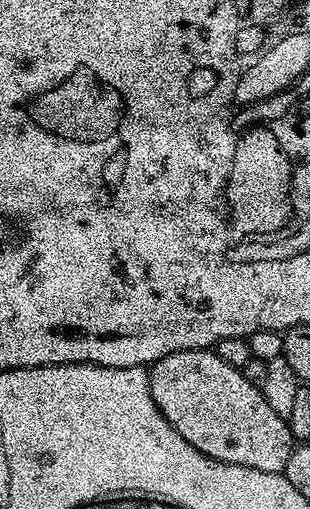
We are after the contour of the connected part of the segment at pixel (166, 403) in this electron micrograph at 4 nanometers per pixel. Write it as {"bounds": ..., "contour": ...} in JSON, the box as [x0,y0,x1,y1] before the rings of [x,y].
{"bounds":[149,349,293,473],"contour":[[[204,349],[201,351],[178,351],[177,353],[169,353],[165,357],[157,360],[156,363],[150,364],[149,374],[151,376],[153,401],[157,405],[157,409],[161,409],[161,413],[167,418],[169,425],[173,425],[173,429],[177,429],[177,433],[181,433],[181,437],[185,437],[185,441],[189,441],[189,445],[193,445],[202,455],[207,456],[209,459],[225,461],[226,463],[241,465],[249,469],[261,469],[265,473],[286,472],[287,462],[293,450],[293,440],[287,420],[282,419],[277,413],[273,413],[273,408],[269,406],[269,401],[265,401],[262,390],[252,385],[251,382],[243,376],[240,368],[234,367],[233,365],[225,365],[225,361],[221,361],[221,357],[217,357],[214,350]]]}

